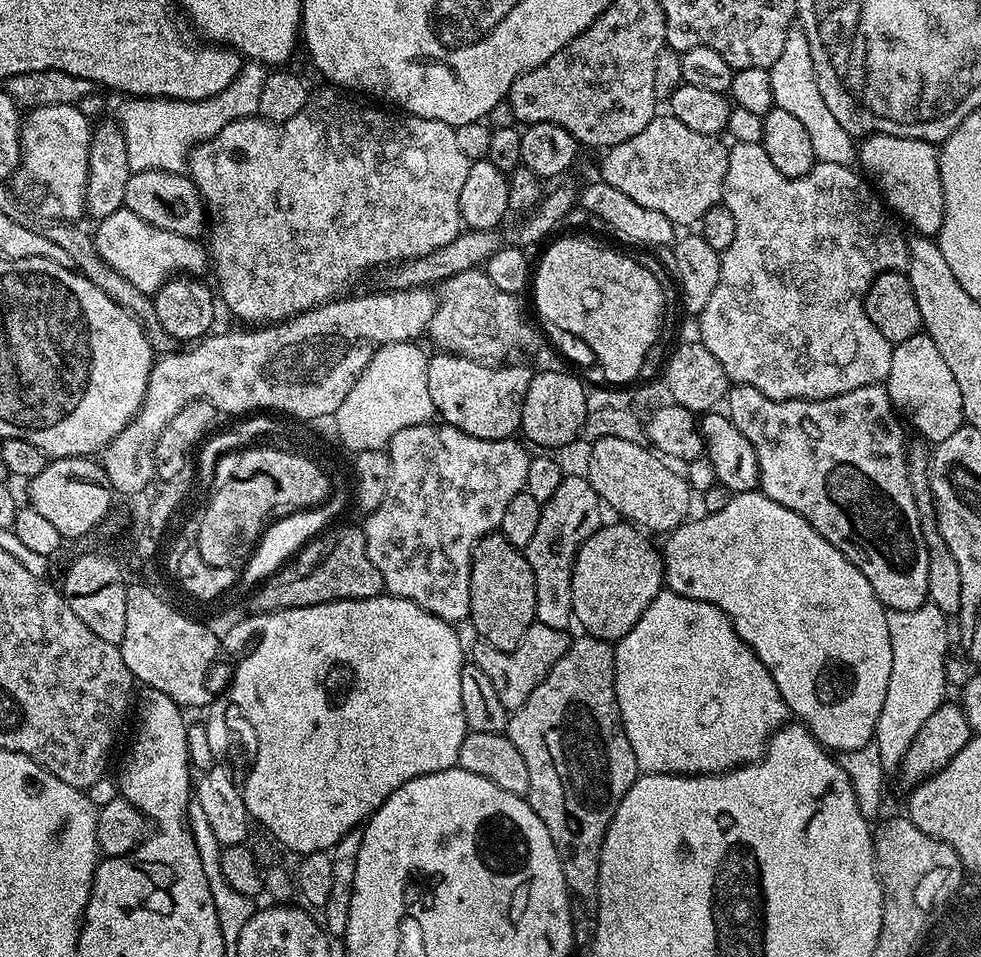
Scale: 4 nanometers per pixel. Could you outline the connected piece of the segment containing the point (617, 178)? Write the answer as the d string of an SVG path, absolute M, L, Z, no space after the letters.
M657 114L646 130L603 153L599 175L622 194L634 198L638 206L666 214L672 224L696 226L711 207L724 199L729 145L722 141L720 136L690 130L674 115Z

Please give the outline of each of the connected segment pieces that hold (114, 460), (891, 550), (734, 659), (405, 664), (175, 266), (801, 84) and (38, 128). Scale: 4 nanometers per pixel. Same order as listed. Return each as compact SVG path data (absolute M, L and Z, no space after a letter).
M431 287L411 288L410 290L398 290L397 292L387 290L379 291L372 292L369 296L352 296L353 294L348 294L343 298L329 300L327 304L319 304L318 307L311 308L309 312L303 312L301 316L294 316L291 320L283 321L275 326L260 326L255 330L244 330L248 332L218 333L219 331L217 331L215 334L209 334L203 340L193 343L191 345L192 352L177 350L161 355L153 363L152 369L150 370L150 374L148 375L148 392L144 395L144 400L136 412L136 417L109 442L107 448L103 449L102 457L104 456L104 460L102 459L102 467L104 473L108 476L108 481L112 483L112 490L124 489L124 493L132 498L140 494L147 487L155 462L156 443L162 434L162 430L166 430L166 422L170 422L170 418L174 418L174 414L178 414L178 410L182 410L182 406L186 406L195 400L210 402L216 408L217 413L224 414L224 412L229 412L232 418L239 417L241 414L252 414L257 410L268 410L264 408L277 408L278 411L284 412L283 414L297 416L300 419L306 419L311 422L318 422L323 416L328 416L328 418L335 417L338 406L342 406L342 402L346 402L346 394L350 394L354 382L360 377L362 370L366 370L370 358L374 358L374 354L380 347L383 344L407 344L409 342L419 341L421 339L419 336L423 337L427 333L430 322L434 318L434 310L436 309L438 296Z
M737 384L728 389L726 415L754 446L760 471L759 491L764 492L774 502L794 510L794 514L806 518L806 522L810 522L810 526L814 526L814 530L818 530L818 534L822 534L822 538L826 538L826 542L830 542L830 546L837 548L850 563L858 566L858 570L862 570L862 574L866 574L866 582L870 582L870 586L874 586L874 594L878 594L885 609L914 610L916 607L928 603L928 587L926 586L928 555L926 554L924 535L920 529L916 499L908 477L908 448L906 443L904 444L905 425L896 409L892 407L888 397L888 389L884 384L862 386L858 390L850 390L846 394L838 394L834 398L826 398L825 400L771 400L766 398L766 394L754 390L754 386Z
M667 588L661 589L661 592L655 596L654 602L646 608L642 614L642 618L635 623L626 635L620 641L615 643L615 696L618 698L618 710L622 718L622 726L626 730L626 738L630 738L630 750L634 750L634 758L636 759L636 767L641 773L647 774L653 772L654 774L670 774L675 772L678 776L709 776L712 772L729 772L732 768L742 768L745 764L751 764L753 760L760 759L764 754L765 748L768 746L769 740L772 738L774 732L780 731L785 724L789 723L790 713L786 702L782 698L782 694L778 690L778 686L774 682L774 678L770 674L770 670L766 670L761 660L754 654L753 650L740 635L733 630L732 620L720 608L714 606L712 603L702 602L700 599L691 599L689 596L680 596L674 591Z
M381 594L374 598L362 598L361 600L335 600L334 602L326 602L318 606L302 606L301 608L291 608L290 610L278 610L277 612L261 612L259 614L248 614L240 620L225 636L222 636L222 648L226 653L240 652L243 648L248 648L248 656L244 656L240 660L240 665L236 668L236 673L232 676L232 700L238 707L244 711L246 719L252 723L252 728L256 731L256 757L252 760L252 769L248 772L248 777L242 780L242 791L244 793L244 801L246 802L246 810L249 817L253 821L256 820L277 840L280 844L285 844L290 851L295 854L303 854L306 852L328 852L336 845L340 839L346 834L350 834L350 830L360 828L382 806L382 802L386 798L390 798L390 794L394 790L398 790L398 786L402 786L406 782L410 782L419 776L426 774L434 774L441 772L447 768L457 767L456 759L458 758L458 750L462 750L462 738L468 735L468 723L462 714L462 670L466 666L466 648L460 645L460 636L456 633L457 629L453 625L448 624L442 618L438 618L434 614L430 614L426 610L422 610L422 606L418 606L414 602L410 602L406 598L398 598L391 594Z
M119 208L95 227L94 239L100 257L111 268L118 270L126 282L138 286L138 290L143 292L154 294L177 274L200 274L203 268L209 267L210 253L199 239L150 226L150 222L142 222L142 218L128 208Z
M793 26L788 29L786 43L782 46L782 54L778 54L778 62L768 69L770 74L770 90L774 90L775 107L786 110L798 122L802 122L814 154L819 163L855 165L858 160L858 144L851 134L842 130L838 118L830 114L826 101L822 98L822 90L818 90L818 78L814 74L814 57L810 54L810 41L806 38L803 27Z
M75 104L44 105L33 108L20 126L20 165L10 187L20 201L43 216L45 221L79 221L85 215L84 199L88 181L88 159L93 125L83 107Z

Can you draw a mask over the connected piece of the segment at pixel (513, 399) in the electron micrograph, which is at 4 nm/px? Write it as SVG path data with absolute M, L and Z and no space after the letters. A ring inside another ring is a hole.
M436 354L428 361L428 385L435 415L452 428L462 430L474 438L483 440L506 440L520 432L520 415L526 390L530 386L534 372L524 364L508 362L503 366L493 366L488 362L467 360L465 356Z

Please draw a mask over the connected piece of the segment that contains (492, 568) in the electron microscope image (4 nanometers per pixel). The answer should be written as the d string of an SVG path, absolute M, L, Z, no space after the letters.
M499 534L484 536L476 543L472 552L472 569L470 570L470 624L476 627L481 641L503 652L514 650L522 642L522 634L536 621L536 591L534 590L534 570L530 570L527 555L516 548Z

